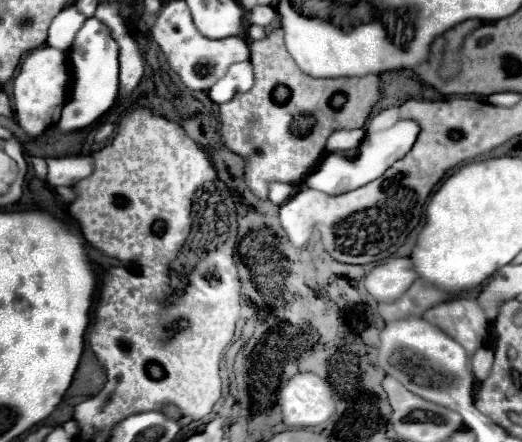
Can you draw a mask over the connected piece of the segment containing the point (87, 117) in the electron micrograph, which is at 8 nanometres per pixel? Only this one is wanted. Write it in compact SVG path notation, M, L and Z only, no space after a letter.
M87 18L85 26L77 32L77 38L69 50L75 82L73 82L71 100L63 106L63 114L57 124L61 132L75 132L91 126L101 114L105 114L113 106L119 90L117 56L119 56L119 46L113 40L109 28L97 18Z

